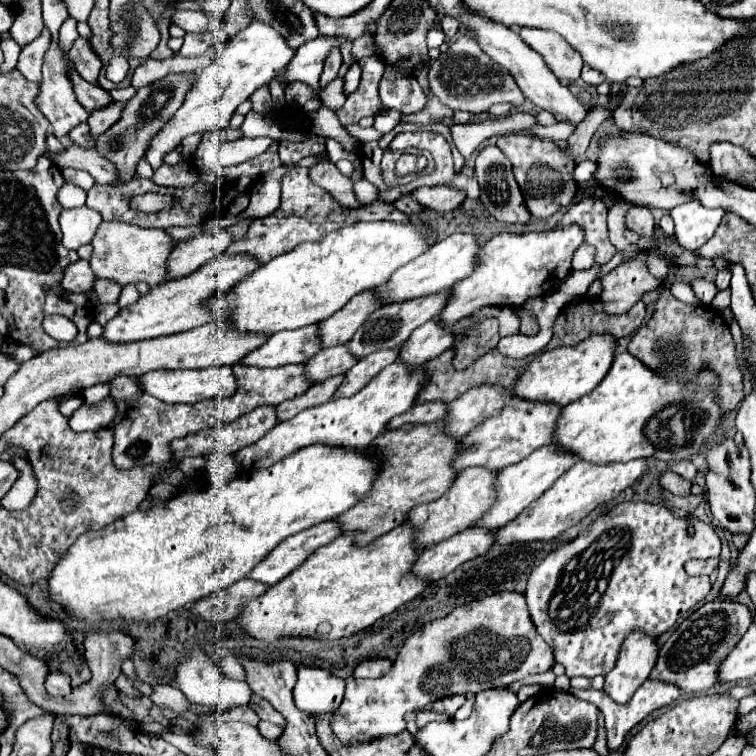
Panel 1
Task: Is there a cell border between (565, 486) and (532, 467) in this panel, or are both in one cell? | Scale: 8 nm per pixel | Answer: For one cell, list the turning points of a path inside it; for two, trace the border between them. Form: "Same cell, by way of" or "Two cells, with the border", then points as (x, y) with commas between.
Two cells, with the border (525, 509), (552, 487), (556, 479), (559, 479), (570, 467), (578, 463), (578, 459)

